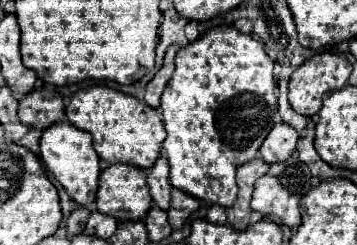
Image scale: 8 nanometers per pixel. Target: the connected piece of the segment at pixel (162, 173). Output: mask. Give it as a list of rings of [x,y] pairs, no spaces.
[[[159,157],[155,161],[155,165],[147,171],[147,183],[149,183],[149,191],[151,197],[155,201],[157,207],[161,207],[163,211],[169,209],[169,193],[171,193],[171,183],[169,183],[169,163],[165,157]]]

